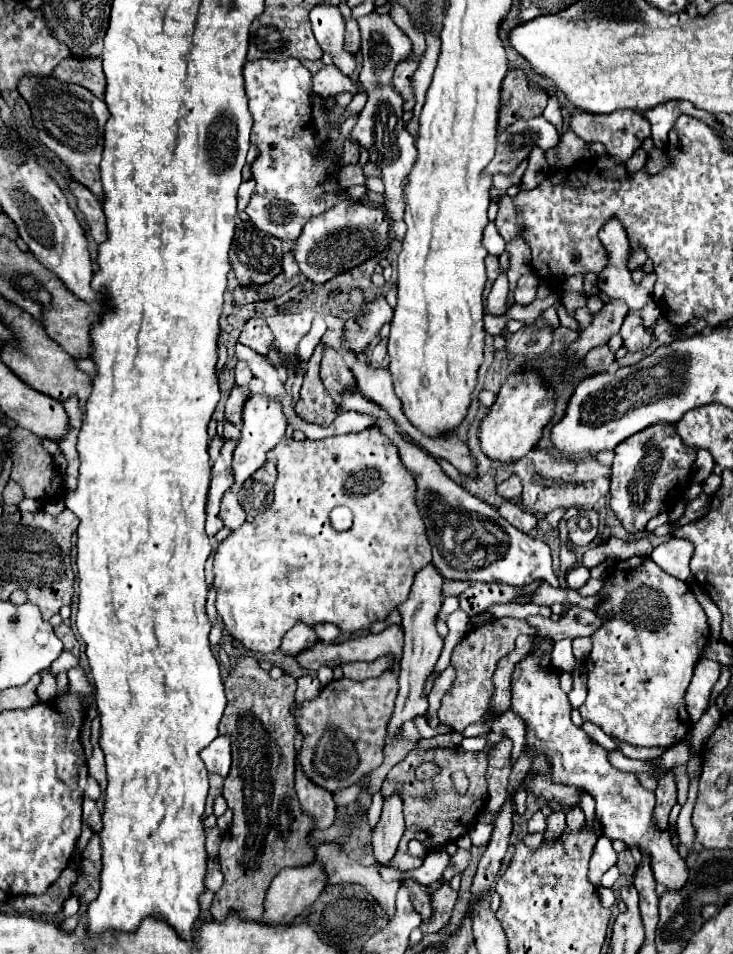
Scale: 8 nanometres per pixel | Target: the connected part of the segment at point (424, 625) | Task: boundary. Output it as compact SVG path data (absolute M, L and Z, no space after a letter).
M427 564L415 574L415 582L409 594L409 600L399 606L399 612L403 616L403 630L405 630L405 648L403 648L403 658L401 658L401 672L399 672L399 694L395 700L395 712L389 722L389 734L385 742L391 742L391 738L397 734L399 726L405 720L411 720L417 714L425 714L429 706L427 698L423 696L423 684L427 676L433 672L435 662L441 654L443 648L443 638L437 634L435 620L437 612L441 610L443 604L443 582L445 578L439 576L439 570L433 564Z

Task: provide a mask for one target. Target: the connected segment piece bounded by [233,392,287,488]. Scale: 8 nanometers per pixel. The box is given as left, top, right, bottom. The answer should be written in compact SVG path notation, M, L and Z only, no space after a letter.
M251 394L249 400L243 406L243 428L241 428L241 438L239 444L233 452L233 472L235 472L235 488L239 488L247 478L251 478L263 464L265 464L265 454L279 444L279 440L285 436L285 426L287 418L281 410L281 404L275 402L269 396L261 394Z

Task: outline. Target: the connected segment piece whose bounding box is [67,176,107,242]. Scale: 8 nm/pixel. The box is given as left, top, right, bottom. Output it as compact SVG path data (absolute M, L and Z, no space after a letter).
M67 176L67 182L69 182L69 190L71 194L75 196L77 200L77 206L79 210L83 212L85 216L85 222L91 226L91 236L97 240L105 240L107 234L105 234L105 216L103 216L103 208L101 208L101 202L97 200L95 194L91 194L91 190L83 184L79 184L77 180L73 180L71 176Z

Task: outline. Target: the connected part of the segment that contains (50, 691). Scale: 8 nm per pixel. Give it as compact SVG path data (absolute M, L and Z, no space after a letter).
M49 670L41 672L41 684L37 688L37 696L43 702L49 702L49 700L53 700L57 696L57 692L55 692L55 678L49 674Z

